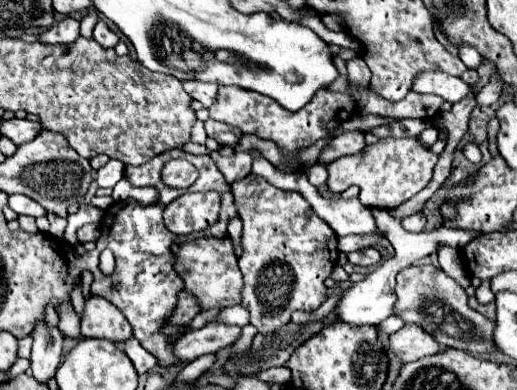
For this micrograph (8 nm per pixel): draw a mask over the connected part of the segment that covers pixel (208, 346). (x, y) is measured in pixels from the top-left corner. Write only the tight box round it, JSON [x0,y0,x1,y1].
[175,323,241,361]

